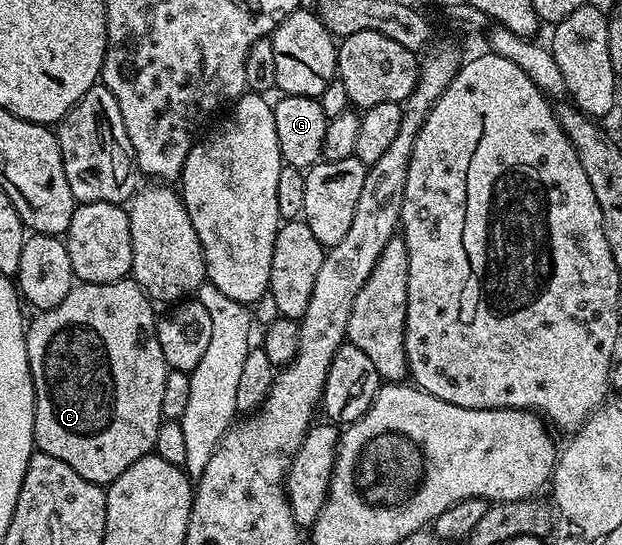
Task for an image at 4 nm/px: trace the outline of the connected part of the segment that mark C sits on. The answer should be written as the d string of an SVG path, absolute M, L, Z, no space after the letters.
M132 278L117 280L111 284L84 284L75 283L62 301L56 306L39 311L34 321L29 321L26 329L26 349L28 350L28 362L30 373L34 379L34 443L37 451L44 454L52 454L52 458L60 458L60 462L68 462L80 478L84 478L93 484L109 486L132 462L136 462L141 456L151 455L156 442L156 430L162 424L164 413L162 403L166 400L166 374L168 367L165 362L164 352L157 338L155 305L149 296L142 291L139 284Z

